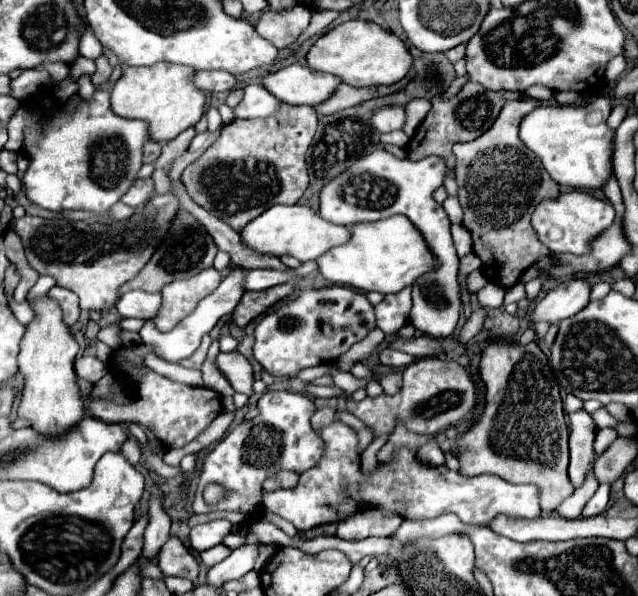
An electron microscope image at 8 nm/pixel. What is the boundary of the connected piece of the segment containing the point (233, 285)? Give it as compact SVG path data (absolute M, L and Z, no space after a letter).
M234 267L234 269L228 273L228 277L224 277L224 281L220 283L220 287L218 287L214 293L210 293L208 297L204 297L204 299L198 303L198 307L194 309L194 313L188 315L186 319L182 319L182 321L180 321L172 331L168 331L168 333L158 331L152 321L146 321L144 327L142 327L142 331L140 331L142 341L148 343L148 345L154 349L154 355L160 357L162 361L180 363L182 359L188 359L188 357L200 347L202 337L204 337L206 333L210 333L212 327L218 323L218 319L220 319L222 315L226 315L226 313L232 313L234 307L238 305L238 301L240 301L240 297L242 297L242 291L244 291L244 289L242 289L244 273L246 273L246 269Z

